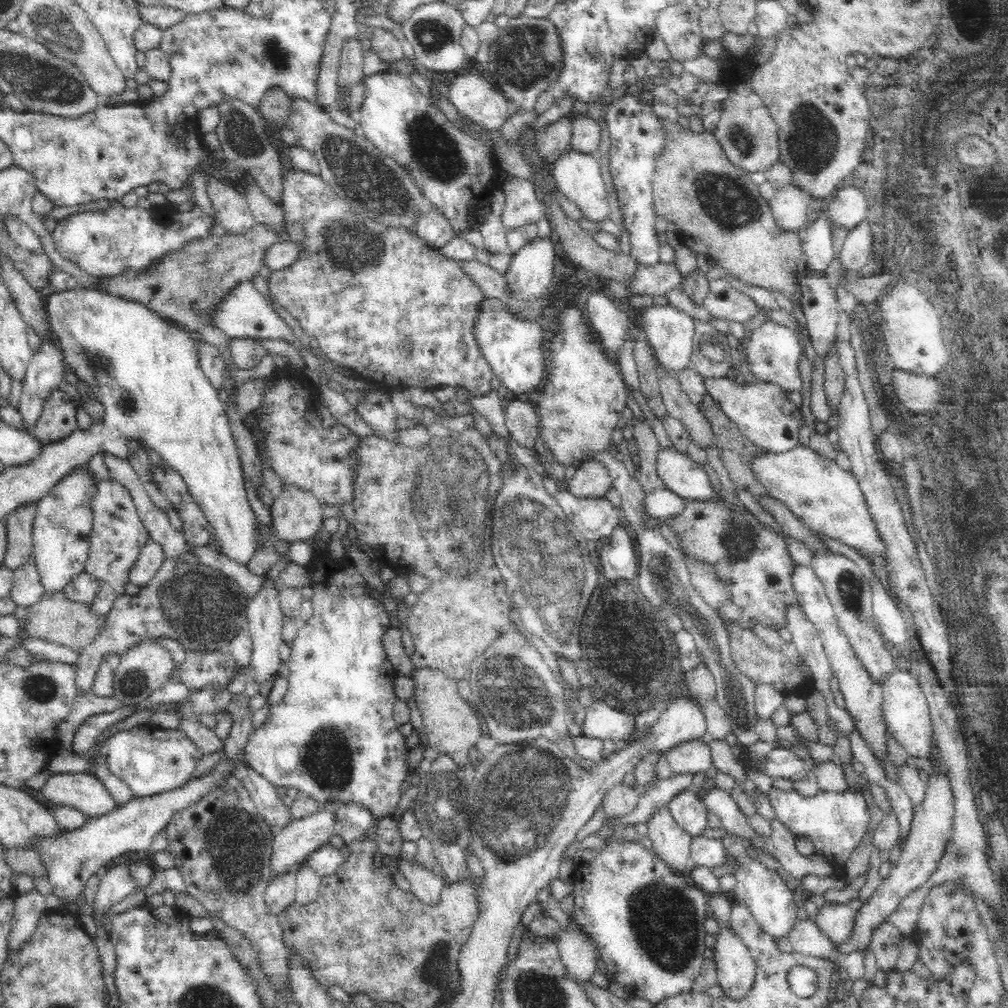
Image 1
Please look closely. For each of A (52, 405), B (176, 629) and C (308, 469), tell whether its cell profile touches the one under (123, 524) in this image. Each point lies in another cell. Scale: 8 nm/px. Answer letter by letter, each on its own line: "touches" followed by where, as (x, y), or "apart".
A: apart
B: touches (113, 606)
C: apart

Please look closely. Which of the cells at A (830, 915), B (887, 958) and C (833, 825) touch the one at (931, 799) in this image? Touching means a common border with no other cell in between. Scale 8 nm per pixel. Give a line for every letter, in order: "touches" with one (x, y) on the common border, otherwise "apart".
A: touches (852, 932)
B: touches (870, 933)
C: apart

